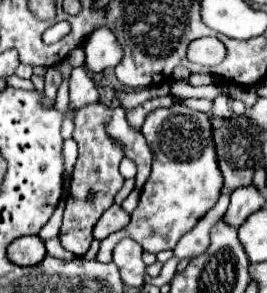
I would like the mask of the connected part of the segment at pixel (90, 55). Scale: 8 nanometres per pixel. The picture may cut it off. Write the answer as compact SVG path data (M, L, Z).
M103 27L93 31L85 43L85 67L89 73L103 73L107 67L115 67L123 57L123 49L113 37L113 33Z

